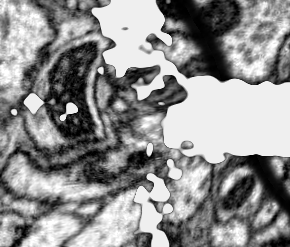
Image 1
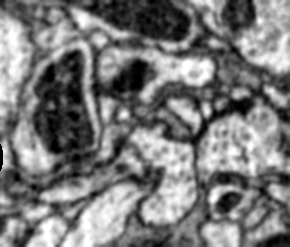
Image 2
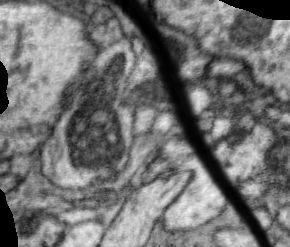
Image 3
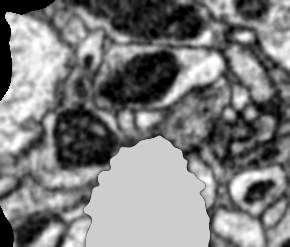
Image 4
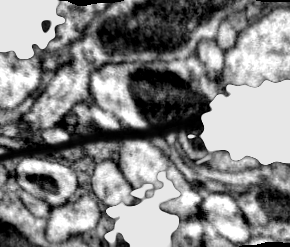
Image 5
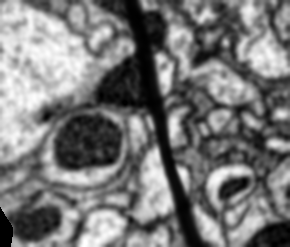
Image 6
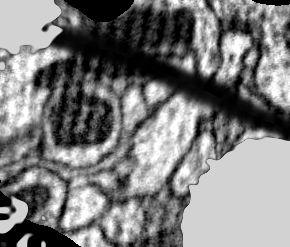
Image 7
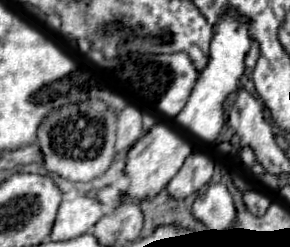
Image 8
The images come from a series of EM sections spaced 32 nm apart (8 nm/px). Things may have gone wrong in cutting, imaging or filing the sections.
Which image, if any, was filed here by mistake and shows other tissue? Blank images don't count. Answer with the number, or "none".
none

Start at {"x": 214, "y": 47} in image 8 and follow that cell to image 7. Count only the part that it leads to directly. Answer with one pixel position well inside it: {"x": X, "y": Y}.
{"x": 162, "y": 141}

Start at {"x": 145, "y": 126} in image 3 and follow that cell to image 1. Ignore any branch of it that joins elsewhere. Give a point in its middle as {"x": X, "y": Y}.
{"x": 104, "y": 92}

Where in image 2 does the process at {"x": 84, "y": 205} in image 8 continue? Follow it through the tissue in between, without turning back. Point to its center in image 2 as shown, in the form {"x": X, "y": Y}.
{"x": 42, "y": 243}

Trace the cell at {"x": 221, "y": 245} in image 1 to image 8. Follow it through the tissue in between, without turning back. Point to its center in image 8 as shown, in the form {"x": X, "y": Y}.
{"x": 214, "y": 208}

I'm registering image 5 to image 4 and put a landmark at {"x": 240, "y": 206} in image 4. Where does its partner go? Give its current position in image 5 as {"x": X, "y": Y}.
{"x": 68, "y": 199}

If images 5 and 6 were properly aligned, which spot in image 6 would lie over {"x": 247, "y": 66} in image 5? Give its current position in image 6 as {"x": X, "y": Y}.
{"x": 57, "y": 53}

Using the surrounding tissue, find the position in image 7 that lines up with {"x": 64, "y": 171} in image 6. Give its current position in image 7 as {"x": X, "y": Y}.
{"x": 56, "y": 147}

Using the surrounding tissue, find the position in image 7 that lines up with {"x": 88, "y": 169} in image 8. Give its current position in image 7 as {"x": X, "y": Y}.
{"x": 96, "y": 152}

